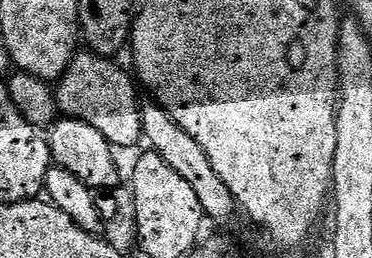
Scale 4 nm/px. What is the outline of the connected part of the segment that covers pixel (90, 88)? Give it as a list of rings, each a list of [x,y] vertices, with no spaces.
[[[90,50],[76,51],[69,70],[65,70],[57,82],[55,101],[59,103],[59,111],[64,117],[89,122],[89,126],[94,126],[100,134],[105,134],[112,147],[133,146],[144,139],[140,89],[132,73],[130,76],[121,65],[115,63],[119,62],[98,56]]]

